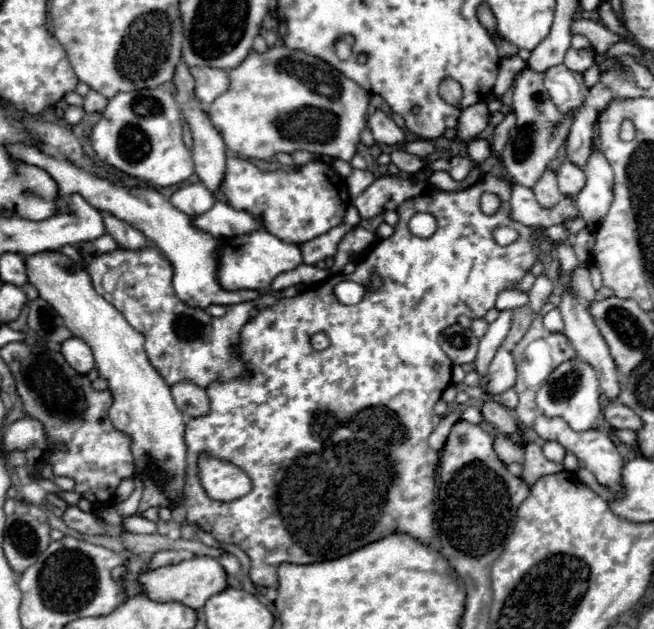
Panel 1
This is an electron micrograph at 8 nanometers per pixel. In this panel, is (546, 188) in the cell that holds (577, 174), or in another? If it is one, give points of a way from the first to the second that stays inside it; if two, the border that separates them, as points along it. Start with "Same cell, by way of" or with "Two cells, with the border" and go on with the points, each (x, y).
Two cells, with the border (565, 160), (565, 162), (563, 164), (560, 164), (560, 167), (556, 170), (556, 180), (560, 192), (562, 192), (562, 194), (565, 194), (566, 196)

